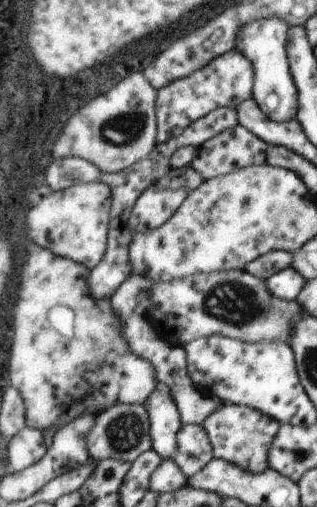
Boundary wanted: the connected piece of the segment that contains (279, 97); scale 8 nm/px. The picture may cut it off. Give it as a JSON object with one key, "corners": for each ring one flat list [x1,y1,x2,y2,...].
{"corners":[[280,17,252,21,242,27,242,31,236,37,236,47,234,47,234,51,244,53,256,67,254,101,272,121,278,121,278,123,290,121,298,113,298,87,294,83,290,61,286,55,288,31,290,31,288,21,282,21]]}

